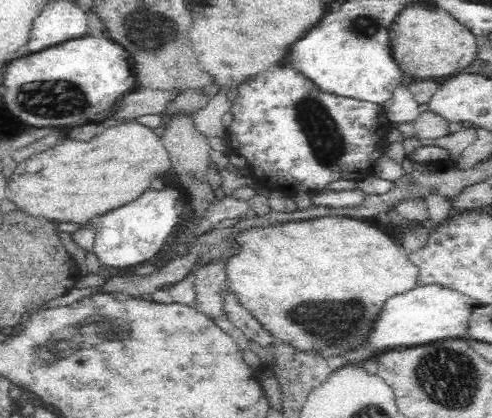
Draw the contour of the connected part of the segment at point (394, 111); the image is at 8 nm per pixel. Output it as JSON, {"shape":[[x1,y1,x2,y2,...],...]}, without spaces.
{"shape":[[400,85,384,103,384,110,392,125,414,123,420,115,422,105,413,98,413,94]]}

